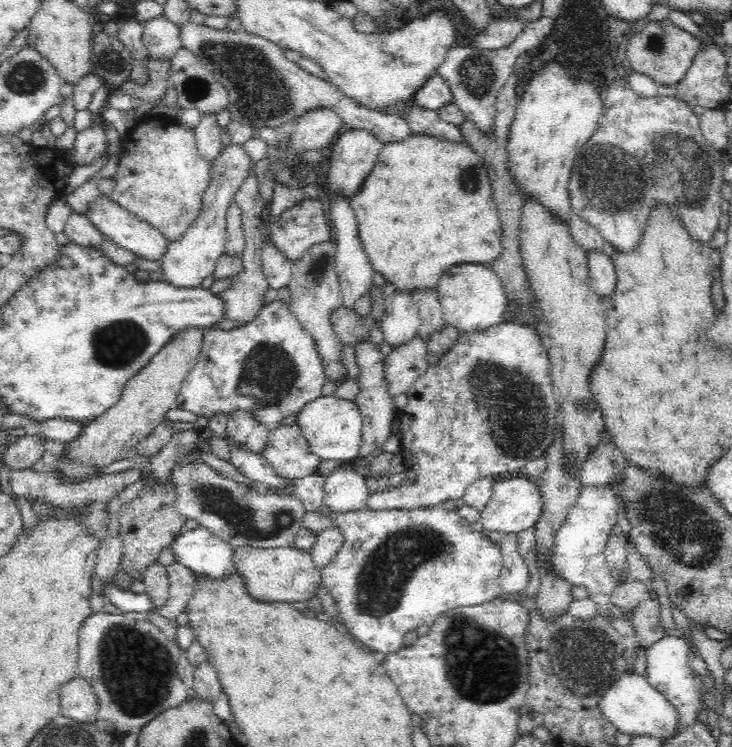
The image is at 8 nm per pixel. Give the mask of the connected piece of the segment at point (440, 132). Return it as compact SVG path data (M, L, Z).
M412 102L404 103L401 107L402 114L399 116L406 119L411 132L466 143L460 129L455 124L442 120L436 111L423 109Z

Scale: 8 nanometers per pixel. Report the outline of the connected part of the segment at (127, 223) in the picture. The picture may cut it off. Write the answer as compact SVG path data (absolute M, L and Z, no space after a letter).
M101 195L90 204L90 210L84 214L92 222L96 229L105 239L116 243L126 250L130 250L136 256L146 258L146 260L159 260L167 249L169 242L154 227L146 222L140 221L136 216L126 211L120 204L113 202L108 196Z

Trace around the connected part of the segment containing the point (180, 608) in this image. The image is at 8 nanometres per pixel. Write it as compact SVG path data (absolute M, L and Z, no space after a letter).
M178 561L168 565L167 571L170 579L170 586L168 586L170 598L166 600L166 604L162 608L153 608L150 616L153 619L160 616L170 622L176 622L176 616L185 612L188 601L192 598L195 589L195 576L190 568L181 565Z

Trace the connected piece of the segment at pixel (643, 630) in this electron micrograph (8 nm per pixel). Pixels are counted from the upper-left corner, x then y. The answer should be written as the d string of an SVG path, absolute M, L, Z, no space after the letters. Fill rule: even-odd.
M648 599L638 604L636 610L632 610L633 626L638 639L639 647L648 649L658 639L665 638L665 631L660 623L660 603L658 599Z

